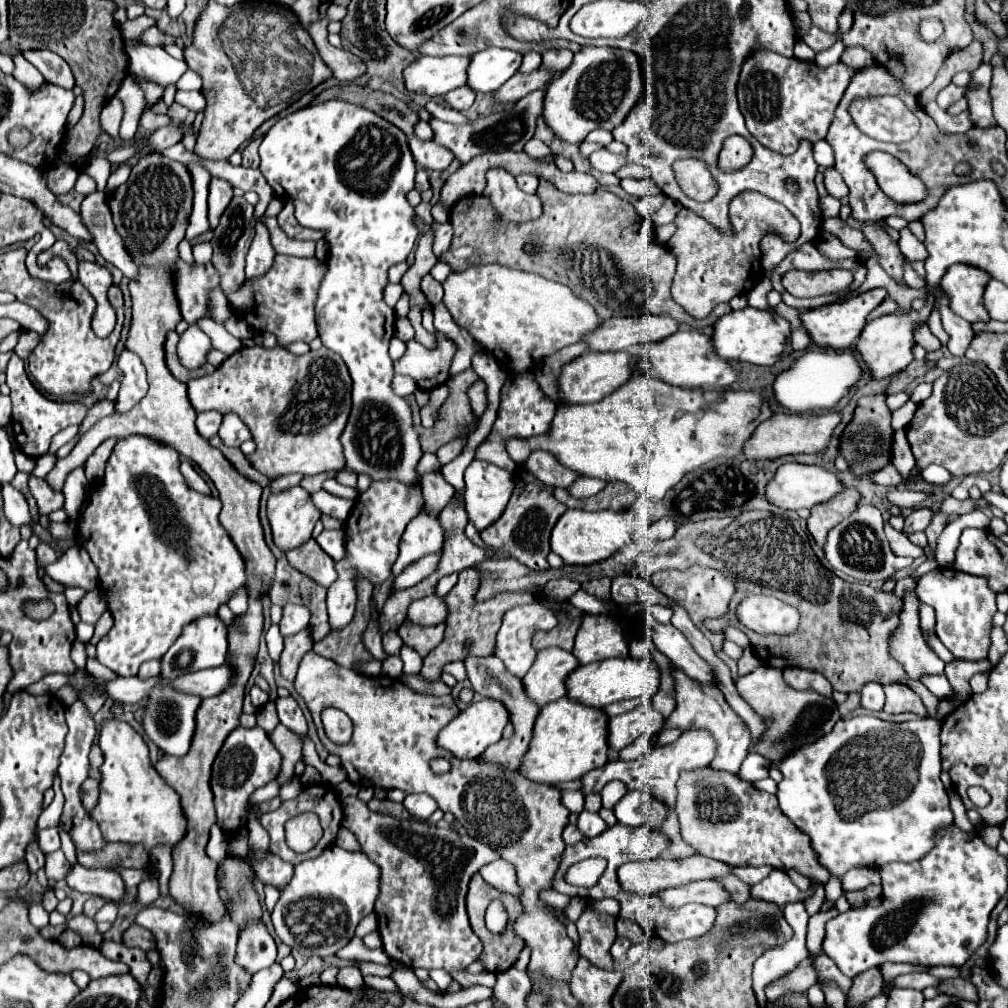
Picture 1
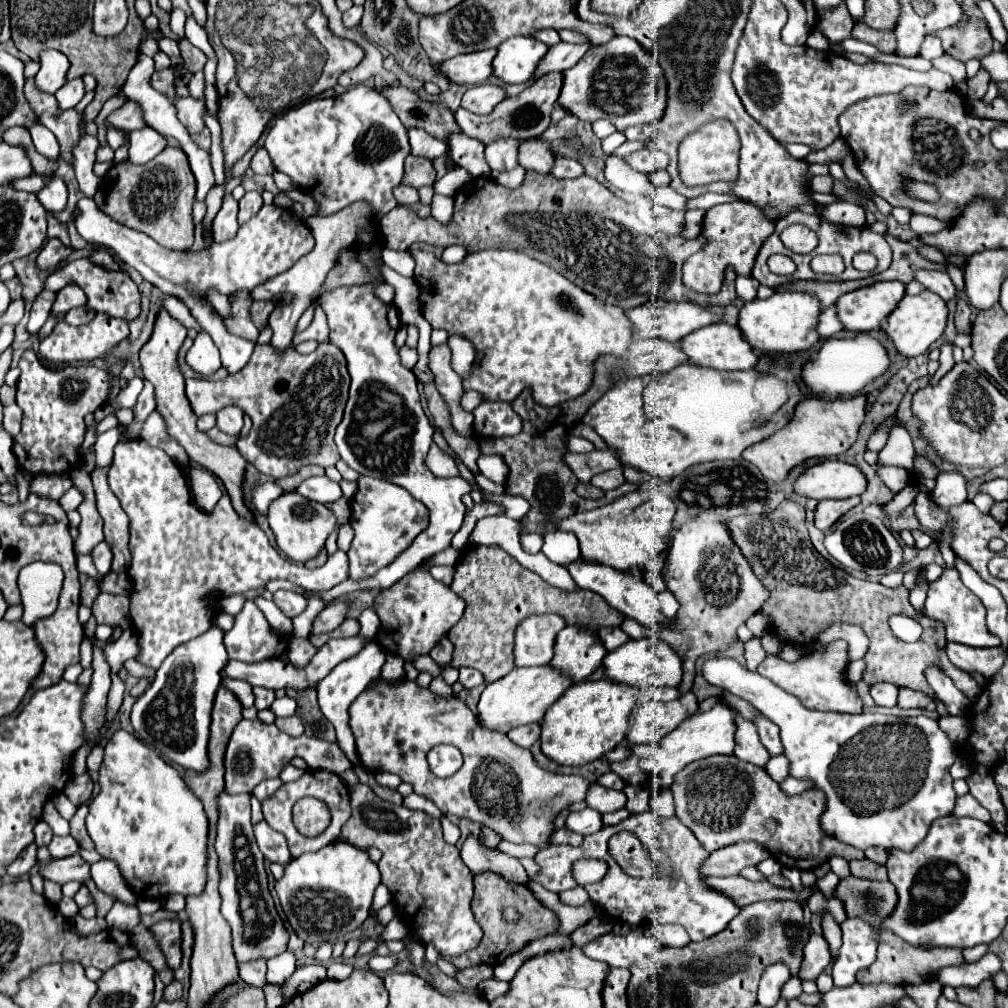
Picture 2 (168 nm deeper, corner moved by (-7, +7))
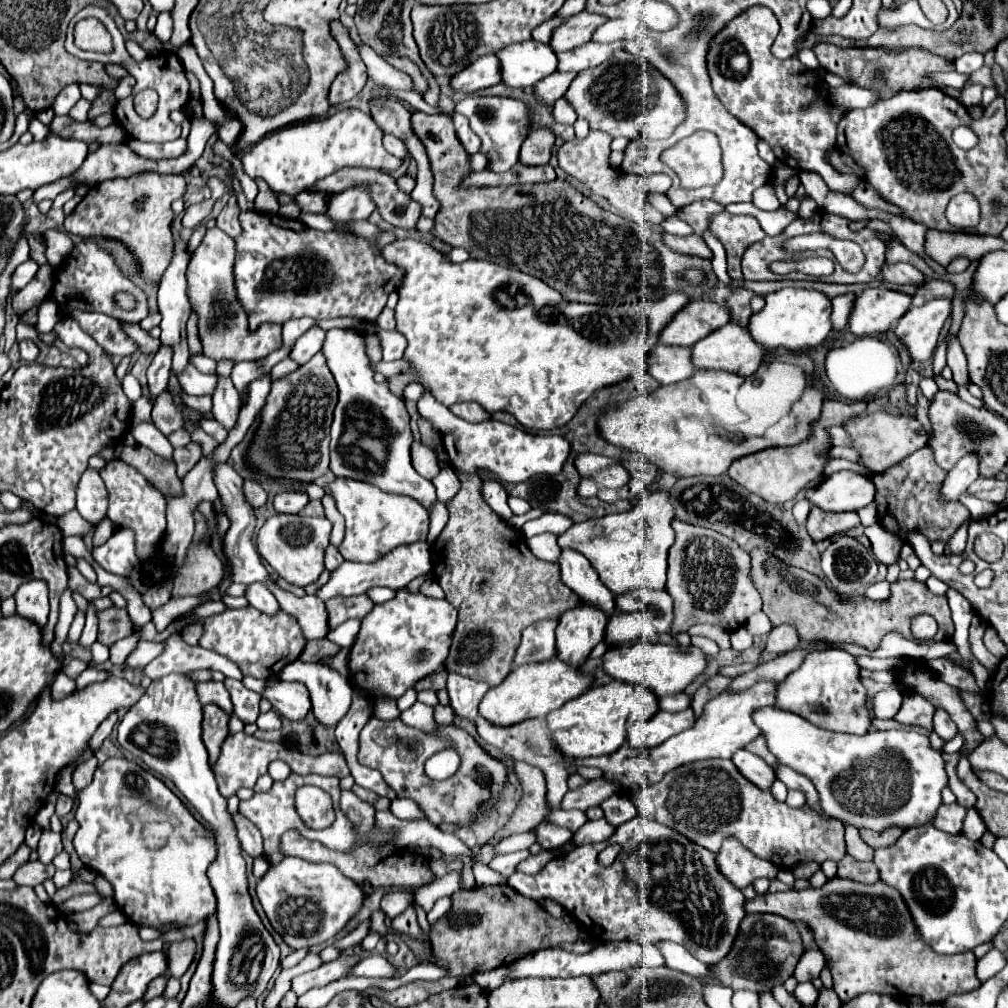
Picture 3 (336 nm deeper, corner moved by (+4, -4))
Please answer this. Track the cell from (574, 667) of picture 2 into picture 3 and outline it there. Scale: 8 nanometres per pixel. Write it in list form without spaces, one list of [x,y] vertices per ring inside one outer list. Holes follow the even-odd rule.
[[[582,601],[578,607],[560,615],[556,627],[556,657],[580,667],[592,647],[604,639],[606,613],[592,603]]]

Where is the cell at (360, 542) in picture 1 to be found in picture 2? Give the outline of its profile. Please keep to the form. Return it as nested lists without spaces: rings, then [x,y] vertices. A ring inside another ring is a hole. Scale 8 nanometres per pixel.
[[[361,476],[359,490],[351,498],[351,520],[349,524],[355,530],[353,544],[347,552],[349,556],[349,578],[361,580],[361,574],[377,574],[381,568],[389,566],[415,536],[429,524],[427,508],[409,496],[409,492],[393,482]]]

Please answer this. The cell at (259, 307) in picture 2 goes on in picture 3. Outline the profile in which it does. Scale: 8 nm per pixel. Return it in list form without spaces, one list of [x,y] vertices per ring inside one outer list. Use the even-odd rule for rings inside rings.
[[[218,227],[208,229],[204,241],[194,251],[190,267],[186,271],[188,283],[188,299],[192,311],[198,313],[198,337],[204,347],[204,355],[220,361],[230,359],[232,363],[240,361],[260,361],[272,351],[282,347],[282,325],[264,323],[256,331],[248,327],[248,315],[236,299],[234,287],[234,259],[236,259],[236,243]]]

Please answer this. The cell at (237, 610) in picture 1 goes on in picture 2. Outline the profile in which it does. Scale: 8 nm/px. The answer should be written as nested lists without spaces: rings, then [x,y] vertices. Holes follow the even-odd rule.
[[[247,600],[241,614],[235,616],[235,626],[225,632],[225,648],[233,660],[257,662],[279,656],[287,642],[281,642],[281,636],[269,628],[257,604]]]

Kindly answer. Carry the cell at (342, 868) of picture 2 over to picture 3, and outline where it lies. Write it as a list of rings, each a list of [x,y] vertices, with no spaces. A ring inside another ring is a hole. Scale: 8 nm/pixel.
[[[286,857],[278,865],[272,865],[258,881],[256,895],[270,925],[292,949],[334,941],[344,925],[360,911],[364,901],[358,883],[344,877],[334,865],[318,865],[298,857]]]

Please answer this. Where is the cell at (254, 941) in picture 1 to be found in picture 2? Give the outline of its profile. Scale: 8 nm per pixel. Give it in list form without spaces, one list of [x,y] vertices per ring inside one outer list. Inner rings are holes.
[[[257,958],[257,960],[249,960],[239,964],[239,978],[243,982],[249,982],[257,988],[265,986],[265,972],[267,972],[267,960],[265,958]]]

